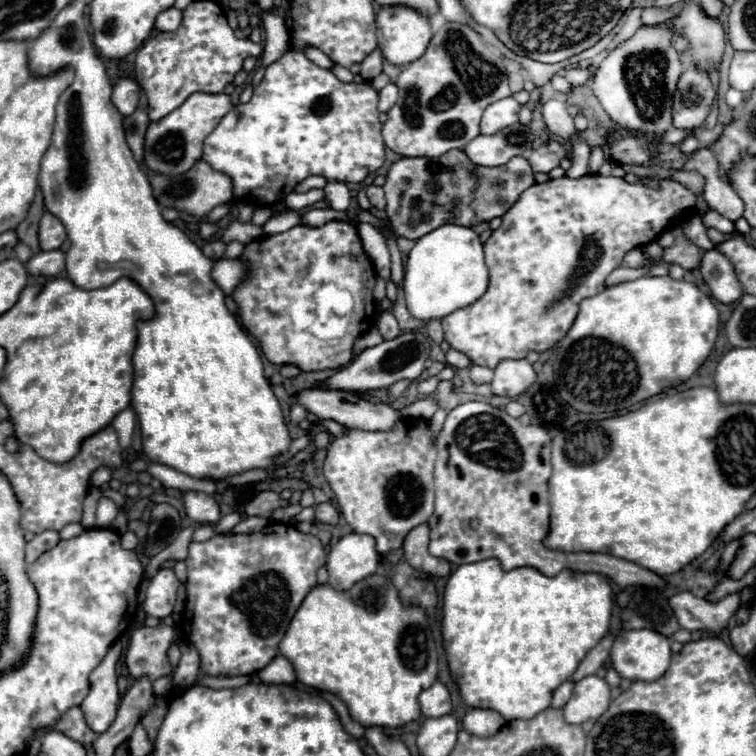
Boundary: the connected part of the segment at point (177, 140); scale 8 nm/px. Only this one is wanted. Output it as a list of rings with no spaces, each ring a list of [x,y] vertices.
[[[194,92],[182,106],[166,114],[158,122],[150,122],[144,142],[144,162],[150,170],[160,174],[184,174],[202,156],[204,138],[218,126],[224,114],[232,110],[232,100],[228,94],[206,94]]]

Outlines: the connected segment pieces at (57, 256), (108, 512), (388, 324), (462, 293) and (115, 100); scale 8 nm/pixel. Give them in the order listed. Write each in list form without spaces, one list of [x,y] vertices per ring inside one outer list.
[[[60,250],[38,252],[26,262],[26,270],[30,276],[58,276],[64,270],[64,254]]]
[[[100,498],[98,508],[96,508],[96,526],[98,528],[108,528],[110,522],[116,518],[118,508],[110,498]]]
[[[386,310],[386,312],[380,314],[380,318],[378,318],[378,322],[376,322],[376,328],[378,328],[378,332],[382,334],[384,340],[392,340],[392,338],[396,338],[396,336],[400,334],[398,322],[396,322],[396,318],[390,314],[390,310]]]
[[[444,224],[434,232],[418,238],[414,248],[408,254],[406,262],[406,276],[404,276],[404,292],[406,292],[406,306],[412,316],[428,322],[432,318],[444,318],[458,308],[464,308],[476,302],[488,288],[488,268],[484,264],[484,250],[480,236],[466,226],[458,224]]]
[[[118,78],[112,88],[112,104],[120,110],[120,114],[128,116],[136,110],[140,96],[140,86],[134,78]]]

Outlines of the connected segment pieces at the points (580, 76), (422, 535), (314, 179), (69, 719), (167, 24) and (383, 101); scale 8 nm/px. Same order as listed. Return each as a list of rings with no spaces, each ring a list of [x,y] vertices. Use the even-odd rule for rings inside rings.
[[[566,70],[564,78],[572,84],[572,86],[578,86],[578,84],[584,84],[588,80],[588,70]]]
[[[420,524],[418,528],[414,528],[406,534],[406,540],[402,542],[404,560],[414,570],[420,570],[420,572],[426,572],[426,574],[432,574],[432,576],[450,576],[450,572],[452,572],[450,562],[430,556],[428,534],[430,534],[428,524]]]
[[[308,176],[306,180],[298,182],[294,192],[308,192],[308,190],[314,190],[314,188],[324,188],[326,186],[326,178],[324,176]]]
[[[70,708],[54,726],[58,732],[70,736],[72,740],[78,740],[80,744],[84,744],[86,748],[90,748],[90,744],[94,742],[96,734],[90,730],[90,726],[86,724],[82,710],[80,708]]]
[[[168,8],[168,10],[158,14],[154,26],[160,32],[174,32],[180,26],[180,22],[182,22],[182,12],[178,8]]]
[[[390,82],[380,90],[380,102],[378,102],[378,110],[380,112],[388,112],[394,106],[394,100],[398,98],[398,88]]]

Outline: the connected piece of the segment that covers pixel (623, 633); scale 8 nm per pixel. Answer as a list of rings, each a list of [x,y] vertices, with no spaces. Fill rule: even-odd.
[[[642,628],[642,630],[620,630],[610,652],[612,666],[618,670],[622,678],[628,678],[632,682],[642,680],[642,682],[654,682],[658,680],[666,668],[670,666],[672,650],[670,650],[670,640],[662,636],[660,632]]]

